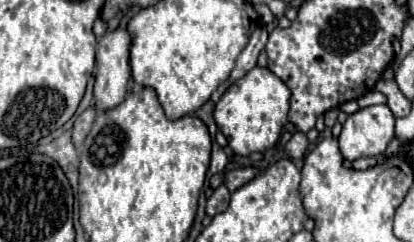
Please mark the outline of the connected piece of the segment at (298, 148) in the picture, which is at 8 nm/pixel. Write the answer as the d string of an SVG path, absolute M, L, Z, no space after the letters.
M297 131L297 133L293 133L293 137L287 141L285 153L287 153L291 159L301 159L301 157L305 155L305 151L307 151L307 145L309 145L307 137L305 137L301 131Z

